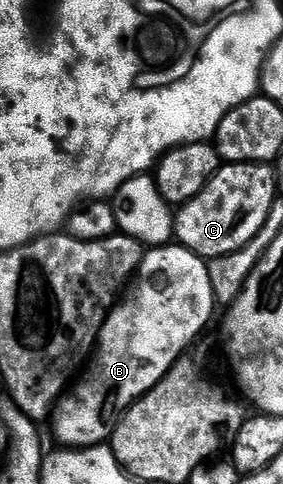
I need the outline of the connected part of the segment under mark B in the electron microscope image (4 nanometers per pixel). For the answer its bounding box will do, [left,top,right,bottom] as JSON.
[52,243,216,449]

